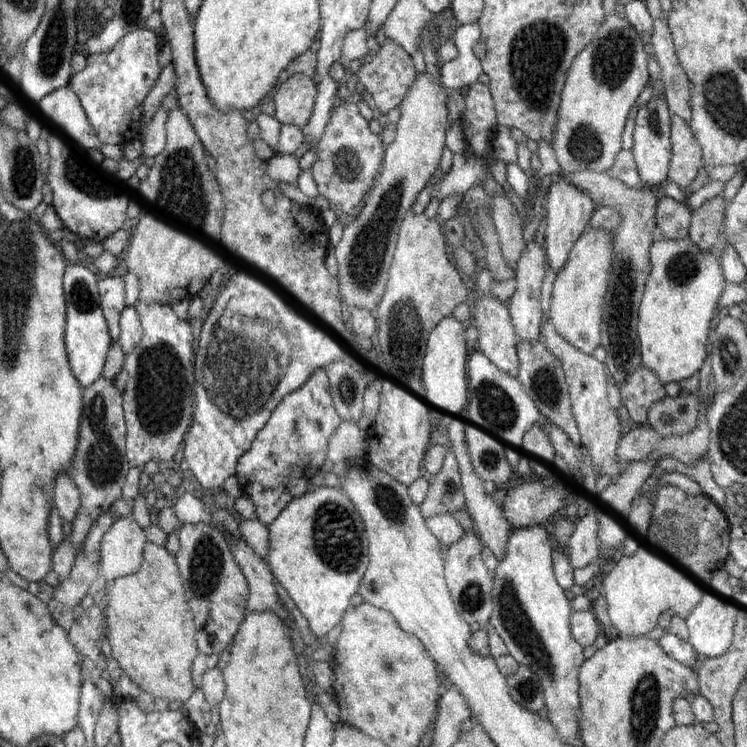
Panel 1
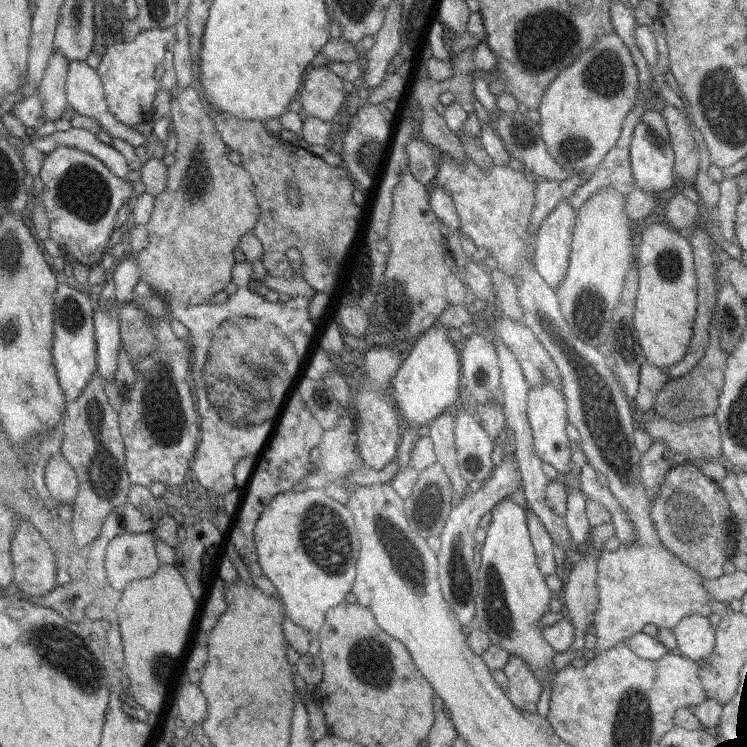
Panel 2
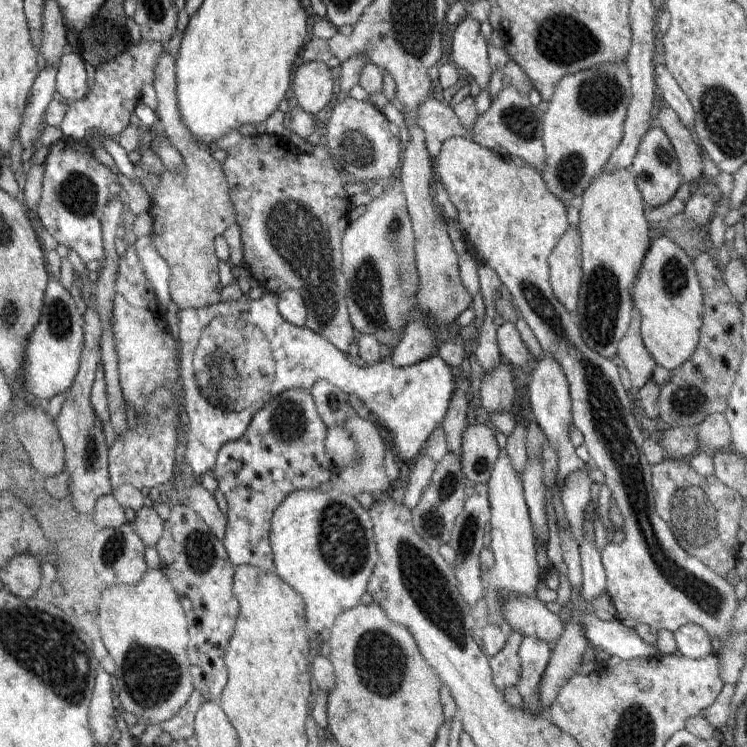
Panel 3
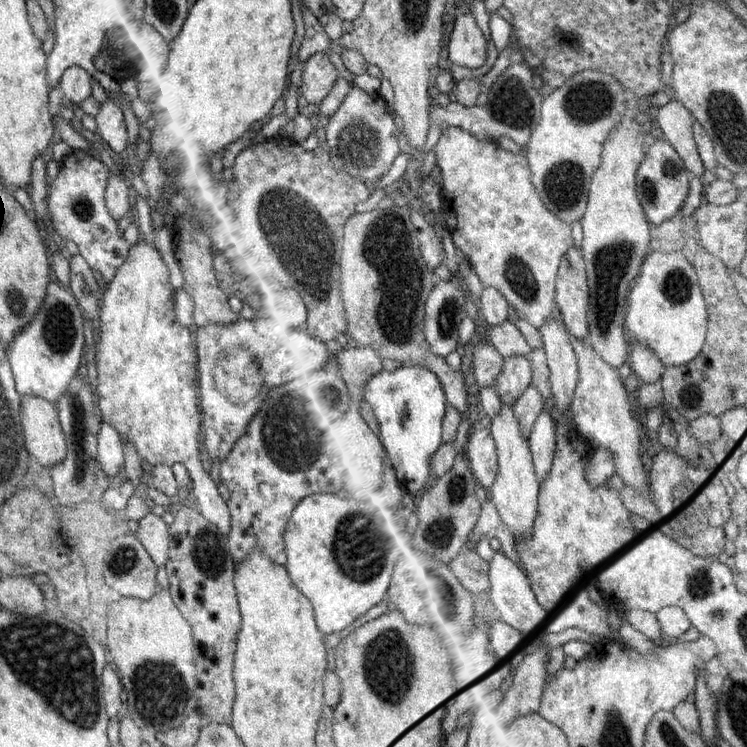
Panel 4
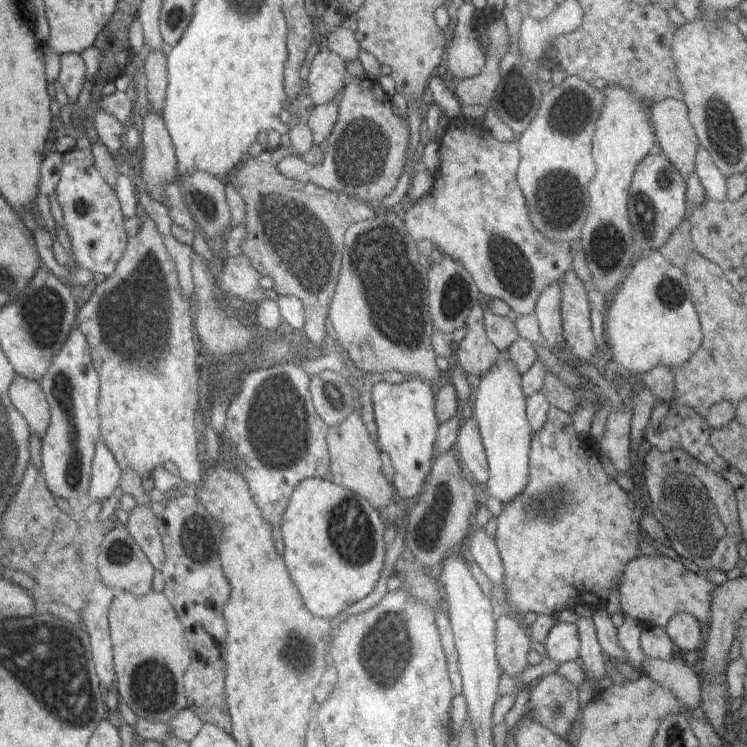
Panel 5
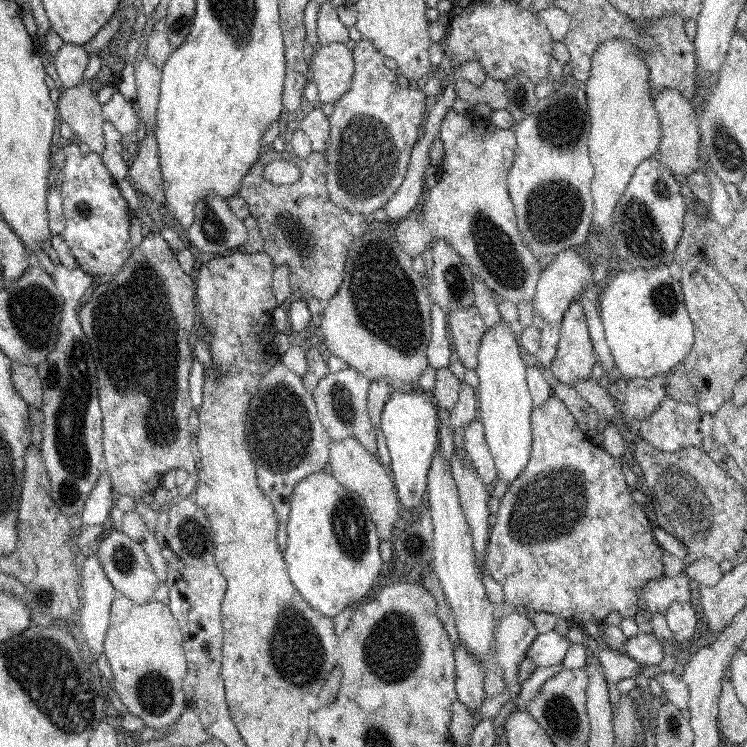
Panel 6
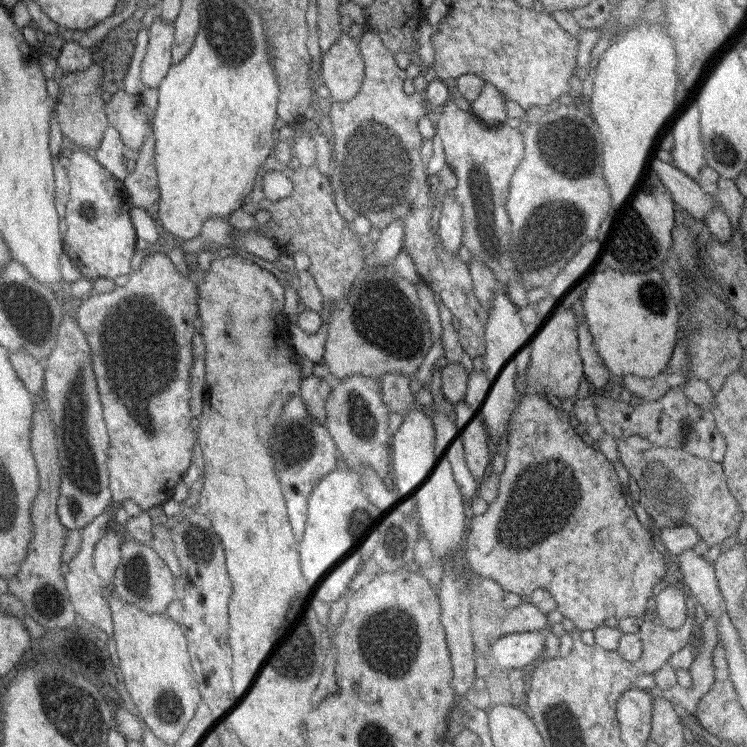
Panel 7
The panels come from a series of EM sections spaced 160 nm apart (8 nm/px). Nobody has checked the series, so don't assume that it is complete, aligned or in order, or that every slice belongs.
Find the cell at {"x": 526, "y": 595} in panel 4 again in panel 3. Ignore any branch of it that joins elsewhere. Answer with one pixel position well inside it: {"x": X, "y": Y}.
{"x": 527, "y": 616}

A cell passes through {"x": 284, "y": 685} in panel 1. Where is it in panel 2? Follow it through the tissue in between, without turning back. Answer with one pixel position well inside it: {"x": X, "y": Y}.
{"x": 249, "y": 683}

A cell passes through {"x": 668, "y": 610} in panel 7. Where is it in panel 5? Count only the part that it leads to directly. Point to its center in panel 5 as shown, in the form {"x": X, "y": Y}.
{"x": 683, "y": 630}

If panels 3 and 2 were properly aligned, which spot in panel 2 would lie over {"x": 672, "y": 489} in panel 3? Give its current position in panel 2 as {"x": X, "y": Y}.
{"x": 669, "y": 488}

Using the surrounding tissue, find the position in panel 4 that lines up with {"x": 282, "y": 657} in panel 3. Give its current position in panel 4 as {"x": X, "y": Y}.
{"x": 289, "y": 667}

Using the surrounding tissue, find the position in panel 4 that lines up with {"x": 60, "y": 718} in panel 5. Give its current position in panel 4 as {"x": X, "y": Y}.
{"x": 68, "y": 729}

